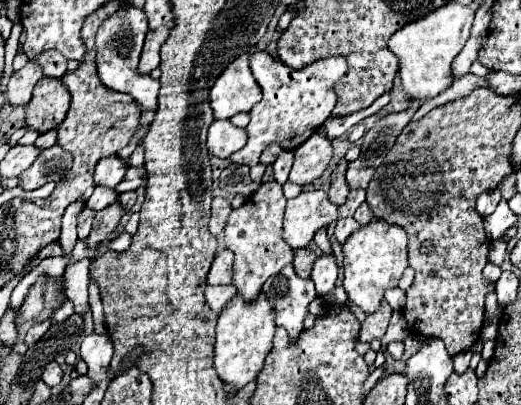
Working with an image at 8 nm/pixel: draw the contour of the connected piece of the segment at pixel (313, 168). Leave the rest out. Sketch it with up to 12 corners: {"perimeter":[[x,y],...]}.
{"perimeter":[[314,133],[294,151],[290,183],[310,185],[332,159],[330,139]]}

